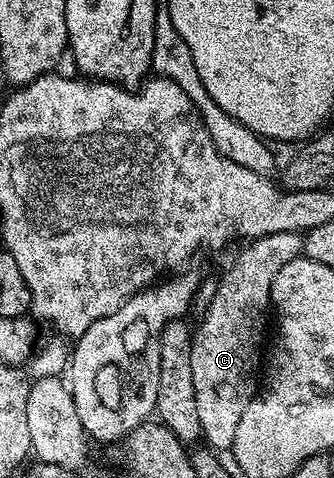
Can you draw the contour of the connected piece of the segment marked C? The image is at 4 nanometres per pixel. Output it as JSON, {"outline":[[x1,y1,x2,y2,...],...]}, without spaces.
{"outline":[[271,233,249,240,245,245,248,246,233,259,232,266,218,277,214,299,210,299,207,309,203,310,201,317,204,318,200,326,195,326,190,347,190,375,194,379,194,399,198,402,198,423,202,423,203,440,216,451,231,450,242,411,246,411,258,393,258,374,262,369,260,348,264,345,264,324,270,321,274,275,278,275,287,261,302,253,302,237,298,233]]}

